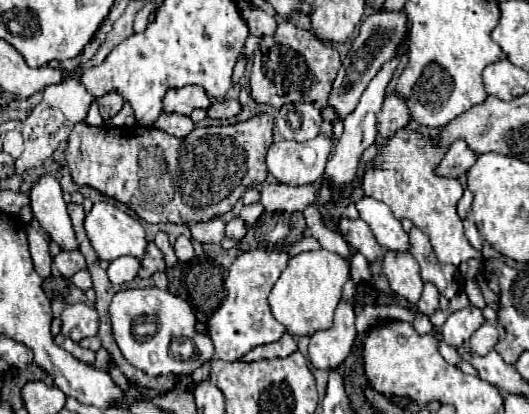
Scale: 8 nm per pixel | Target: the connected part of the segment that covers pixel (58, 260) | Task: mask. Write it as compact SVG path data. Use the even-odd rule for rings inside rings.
M79 249L61 251L53 261L55 261L55 267L61 271L61 275L67 279L71 279L77 271L85 269L85 259L83 259L83 253Z

